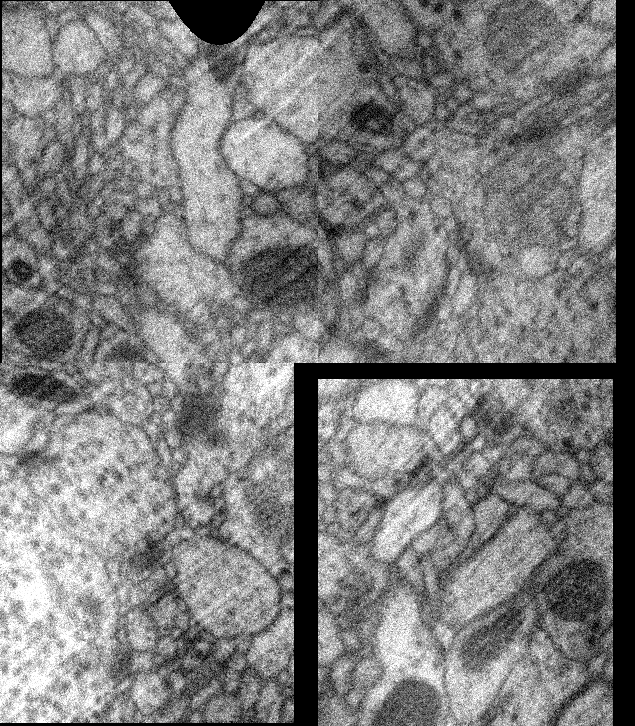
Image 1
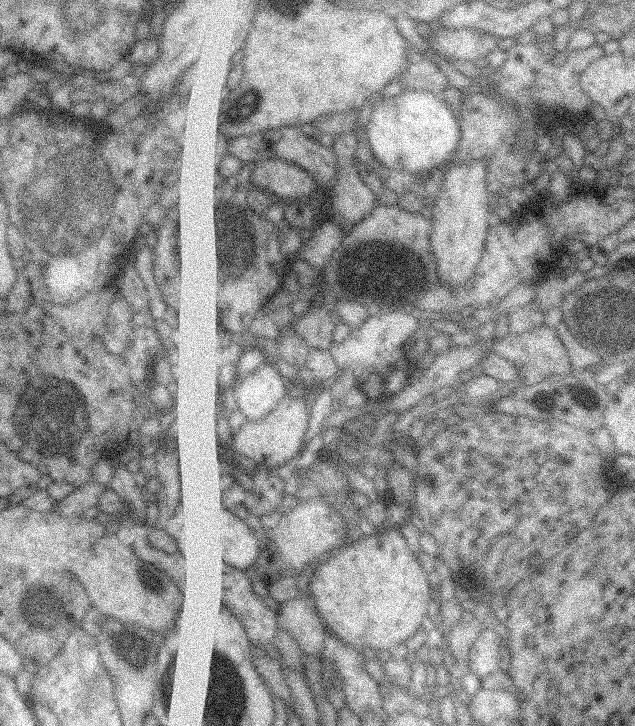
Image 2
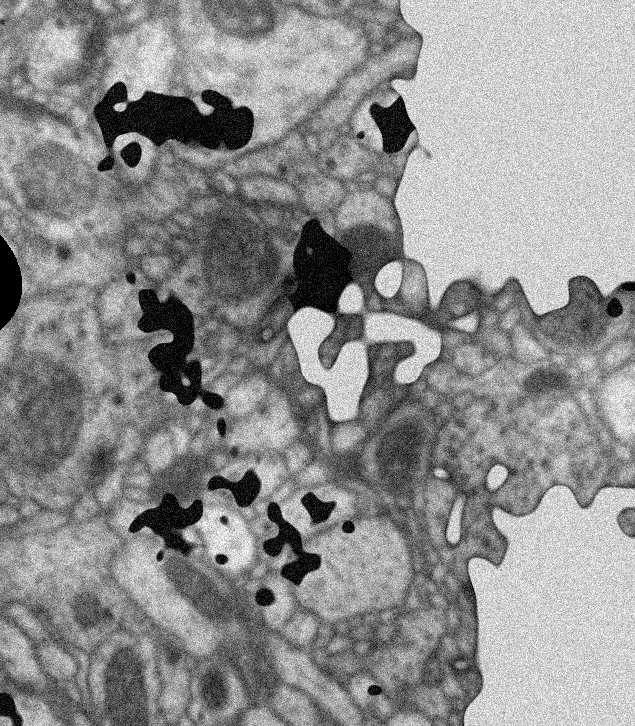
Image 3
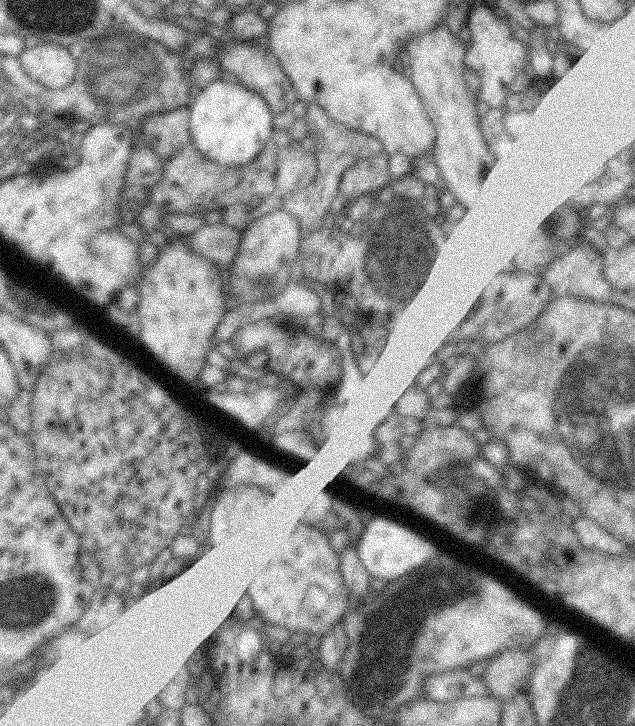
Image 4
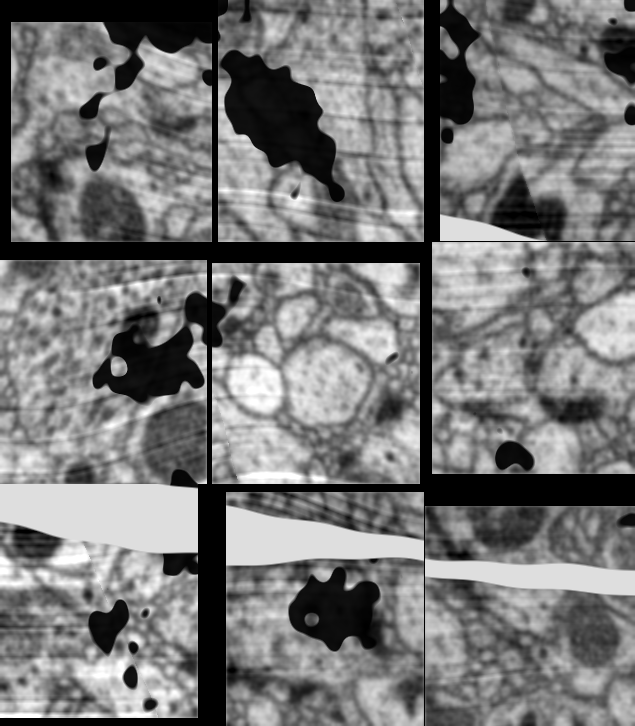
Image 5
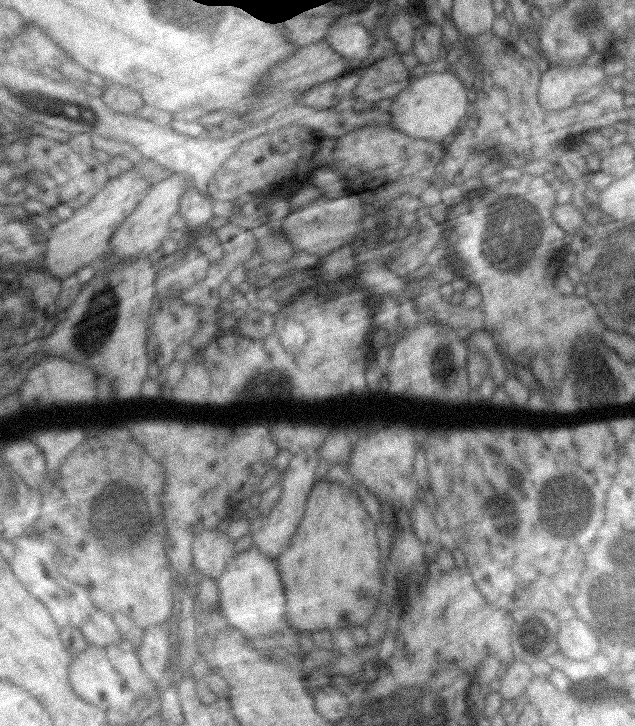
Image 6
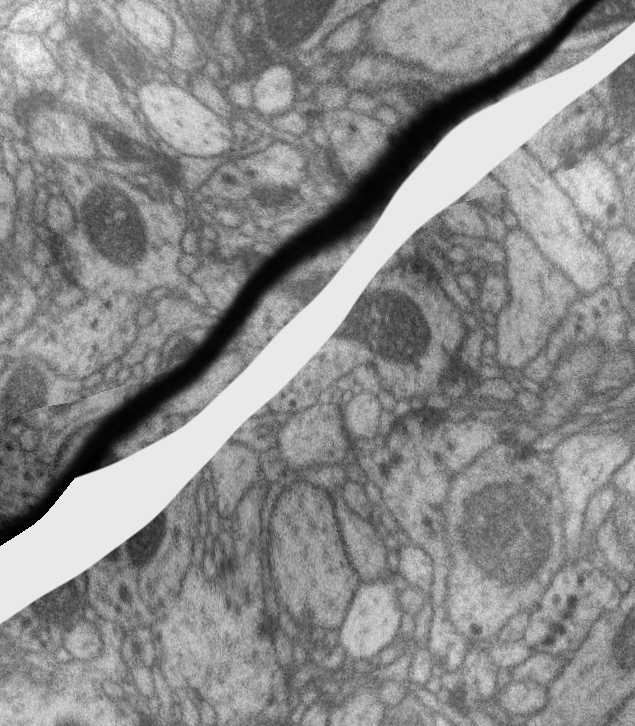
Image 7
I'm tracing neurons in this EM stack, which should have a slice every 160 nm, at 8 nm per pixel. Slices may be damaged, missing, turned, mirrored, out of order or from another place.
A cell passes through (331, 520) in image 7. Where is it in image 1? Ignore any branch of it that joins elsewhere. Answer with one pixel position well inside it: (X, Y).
(225, 591)

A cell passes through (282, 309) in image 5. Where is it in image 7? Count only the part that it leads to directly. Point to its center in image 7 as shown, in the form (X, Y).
(365, 545)

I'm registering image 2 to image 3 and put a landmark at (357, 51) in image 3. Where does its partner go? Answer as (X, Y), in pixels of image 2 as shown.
(377, 43)

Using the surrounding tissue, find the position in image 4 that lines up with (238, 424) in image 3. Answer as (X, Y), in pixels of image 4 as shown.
(354, 465)

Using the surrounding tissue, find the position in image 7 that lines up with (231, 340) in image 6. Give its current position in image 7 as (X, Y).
(412, 273)

